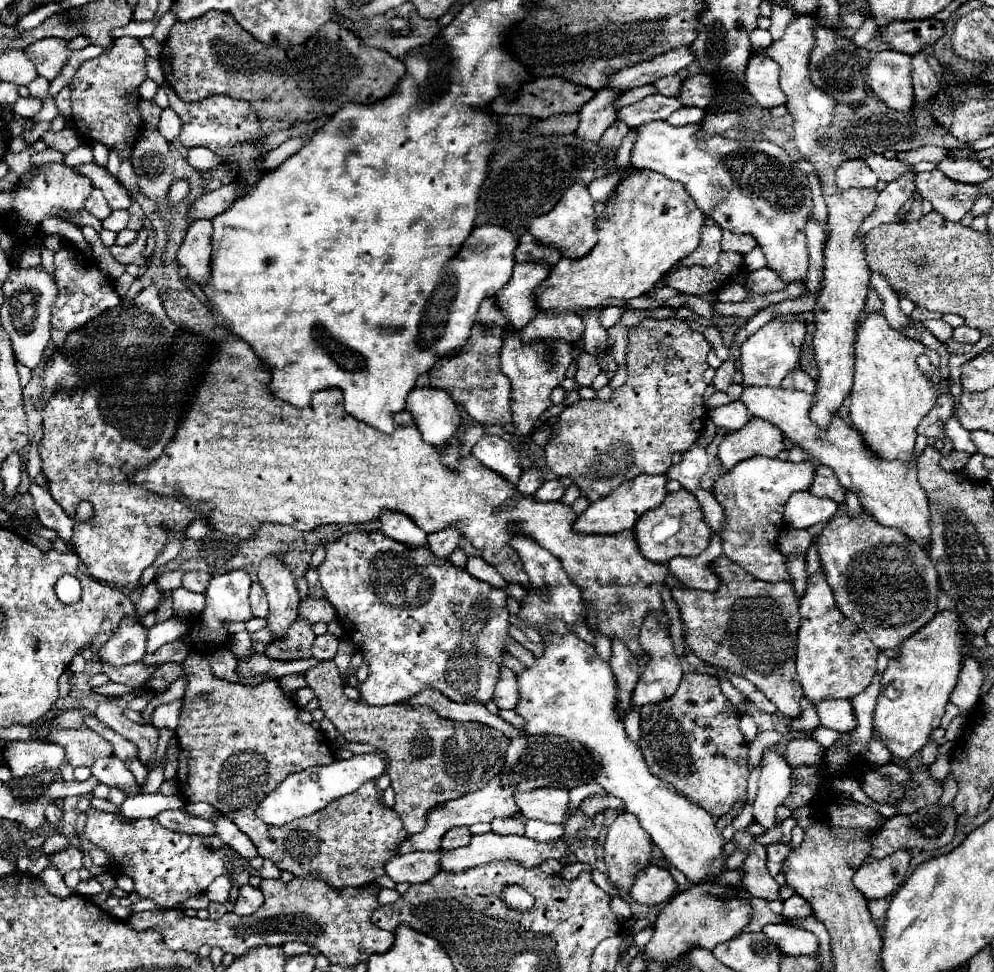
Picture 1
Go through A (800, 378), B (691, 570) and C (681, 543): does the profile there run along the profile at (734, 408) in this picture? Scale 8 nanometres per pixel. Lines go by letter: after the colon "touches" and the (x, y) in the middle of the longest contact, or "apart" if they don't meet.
A: apart
B: apart
C: apart

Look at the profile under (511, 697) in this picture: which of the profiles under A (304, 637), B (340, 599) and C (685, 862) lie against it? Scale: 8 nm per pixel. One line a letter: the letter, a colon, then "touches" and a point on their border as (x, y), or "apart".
A: apart
B: touches (496, 683)
C: touches (518, 692)

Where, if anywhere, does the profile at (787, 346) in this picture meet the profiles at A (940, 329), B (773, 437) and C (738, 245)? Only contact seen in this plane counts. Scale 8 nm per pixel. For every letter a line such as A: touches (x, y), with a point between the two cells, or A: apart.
A: apart
B: apart
C: apart

